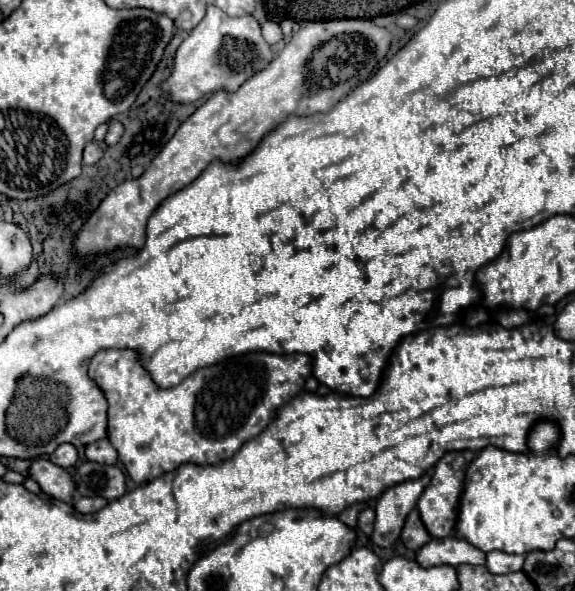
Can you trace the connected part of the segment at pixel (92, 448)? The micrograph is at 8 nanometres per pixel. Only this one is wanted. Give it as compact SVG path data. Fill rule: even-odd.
M100 439L96 443L90 443L86 447L86 457L94 463L104 463L104 465L114 465L118 461L118 453L108 439Z

